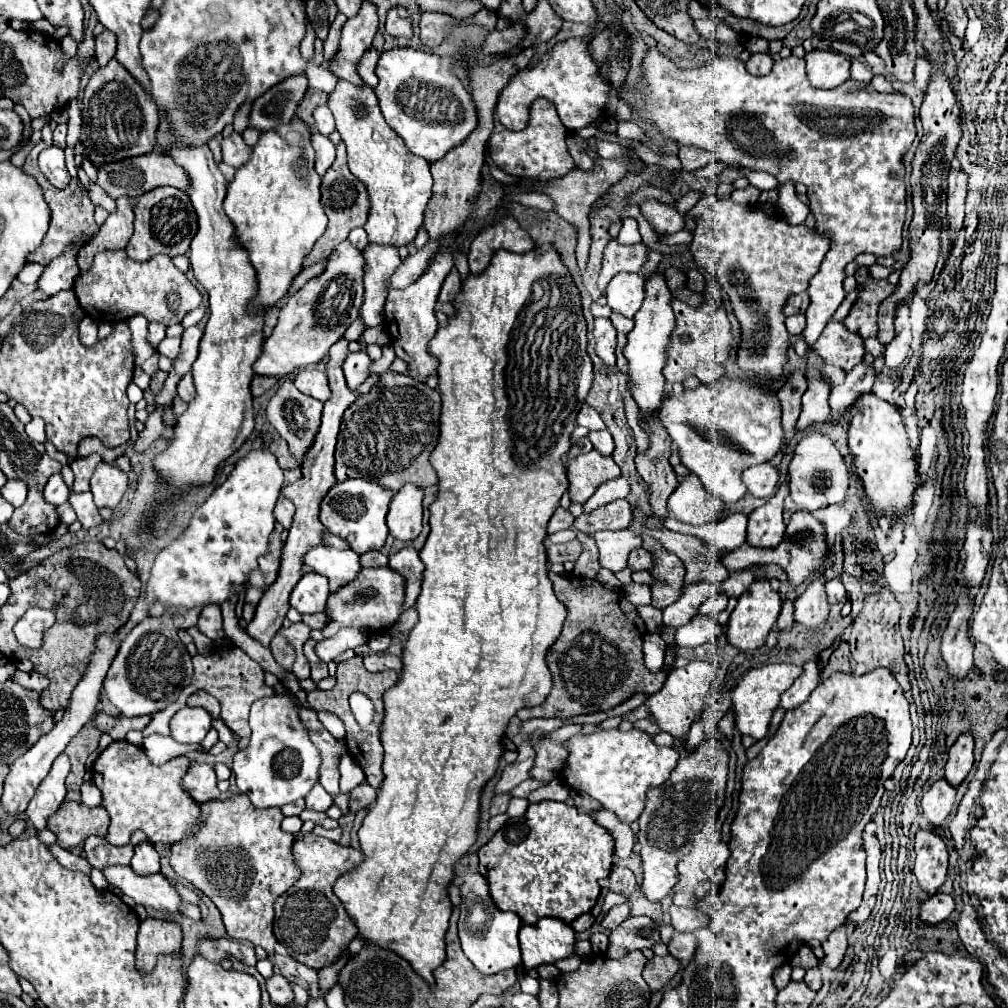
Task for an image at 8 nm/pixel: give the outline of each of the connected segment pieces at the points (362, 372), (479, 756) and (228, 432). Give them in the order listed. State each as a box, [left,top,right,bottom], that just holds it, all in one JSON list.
[[343,351,371,389],[333,243,593,985],[153,145,263,489]]

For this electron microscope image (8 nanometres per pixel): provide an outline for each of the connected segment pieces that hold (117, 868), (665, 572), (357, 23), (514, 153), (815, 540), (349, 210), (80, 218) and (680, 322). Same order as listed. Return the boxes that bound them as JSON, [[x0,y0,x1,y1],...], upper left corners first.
[[103,865,181,913],[651,551,685,609],[329,1,377,87],[487,99,575,183],[723,511,827,585],[305,141,369,267],[23,125,97,265],[663,299,731,383]]

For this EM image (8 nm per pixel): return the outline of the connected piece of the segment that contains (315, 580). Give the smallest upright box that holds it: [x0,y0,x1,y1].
[291,573,329,615]

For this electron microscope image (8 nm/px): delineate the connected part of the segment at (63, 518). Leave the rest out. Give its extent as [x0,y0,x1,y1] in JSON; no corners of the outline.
[57,502,77,525]

